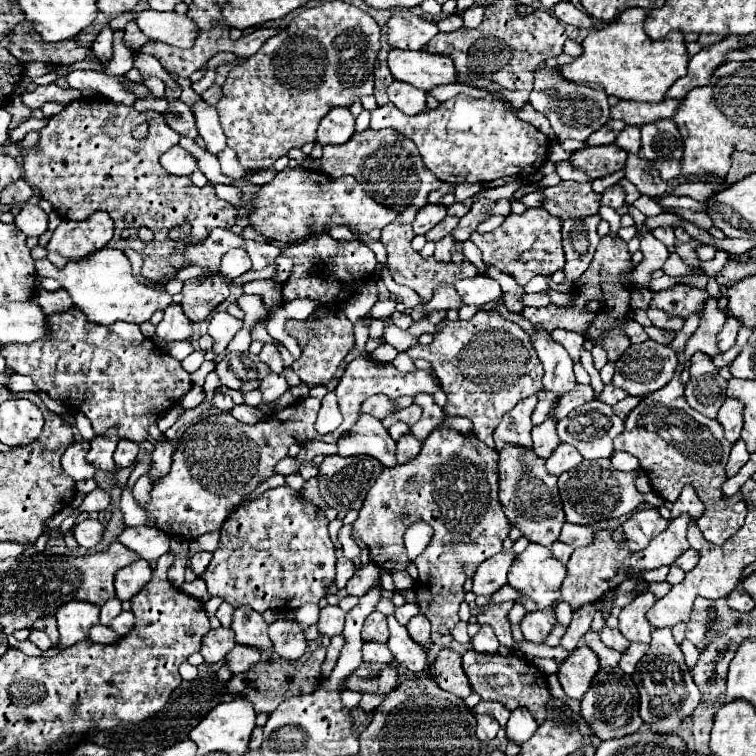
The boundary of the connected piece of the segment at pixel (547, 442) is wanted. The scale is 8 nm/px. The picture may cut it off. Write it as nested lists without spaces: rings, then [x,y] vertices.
[[[548,415],[548,419],[542,425],[532,429],[532,437],[534,437],[534,453],[542,459],[548,459],[560,443],[560,439],[556,435],[556,423],[552,421],[552,415]]]

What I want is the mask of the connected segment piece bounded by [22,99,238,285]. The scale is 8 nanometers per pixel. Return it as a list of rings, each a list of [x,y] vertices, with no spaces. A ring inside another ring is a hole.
[[[76,99],[68,103],[62,113],[48,119],[40,131],[38,145],[22,155],[24,179],[36,187],[42,199],[50,201],[54,211],[66,221],[84,221],[94,211],[106,211],[116,225],[110,247],[120,251],[130,247],[138,251],[144,257],[142,277],[156,285],[166,285],[188,267],[184,259],[186,245],[202,243],[216,227],[230,229],[238,217],[238,211],[216,195],[212,183],[200,189],[190,177],[174,177],[160,167],[160,155],[178,141],[180,135],[164,123],[162,113],[136,111],[134,107],[112,101]],[[144,121],[150,125],[150,137],[138,141],[132,137],[132,129]],[[128,213],[134,217],[134,223],[126,223]],[[184,221],[190,221],[192,233],[184,241],[172,241],[168,231],[180,227]],[[140,227],[152,229],[154,239],[150,243],[138,237]],[[122,229],[132,231],[130,239],[120,239]]]

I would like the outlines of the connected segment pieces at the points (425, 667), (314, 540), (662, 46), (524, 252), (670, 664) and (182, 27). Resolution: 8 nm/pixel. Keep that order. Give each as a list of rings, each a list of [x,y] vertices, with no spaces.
[[[388,615],[388,629],[390,629],[390,639],[386,645],[394,653],[396,661],[402,663],[412,673],[424,675],[428,671],[428,675],[432,677],[432,671],[426,659],[426,651],[408,635],[406,627],[400,625],[394,615]]]
[[[282,485],[266,491],[256,501],[244,503],[236,513],[230,515],[228,523],[222,525],[220,545],[214,551],[214,557],[202,579],[206,581],[210,595],[224,597],[234,607],[248,605],[258,613],[268,609],[294,611],[304,603],[318,603],[322,597],[326,597],[328,587],[334,581],[334,565],[336,555],[328,535],[328,519],[324,511],[306,501],[300,491]]]
[[[628,9],[604,29],[592,31],[582,43],[584,53],[570,65],[560,67],[560,73],[568,81],[598,85],[602,91],[618,99],[646,103],[662,101],[672,83],[686,75],[690,57],[682,31],[670,31],[664,39],[652,41],[644,33],[646,13],[646,9]]]
[[[526,209],[522,215],[510,213],[504,223],[486,233],[472,233],[470,241],[482,251],[482,261],[494,265],[502,273],[508,273],[516,279],[518,285],[526,285],[534,275],[552,275],[558,269],[564,269],[564,251],[562,251],[562,221],[550,215],[544,209]]]
[[[654,629],[648,653],[640,659],[632,681],[640,693],[640,717],[652,725],[654,731],[676,729],[700,703],[700,691],[692,681],[692,675],[684,663],[684,653],[676,645],[670,629]]]
[[[142,11],[136,19],[140,31],[152,41],[168,43],[180,49],[190,49],[198,37],[198,25],[188,17],[174,11]]]

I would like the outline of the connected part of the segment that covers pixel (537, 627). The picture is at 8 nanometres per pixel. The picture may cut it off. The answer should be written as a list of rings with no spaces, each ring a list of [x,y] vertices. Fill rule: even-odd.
[[[534,611],[522,619],[520,627],[522,627],[526,641],[544,643],[544,639],[548,637],[548,633],[552,631],[552,627],[556,623],[558,623],[558,619],[556,619],[554,611]]]

